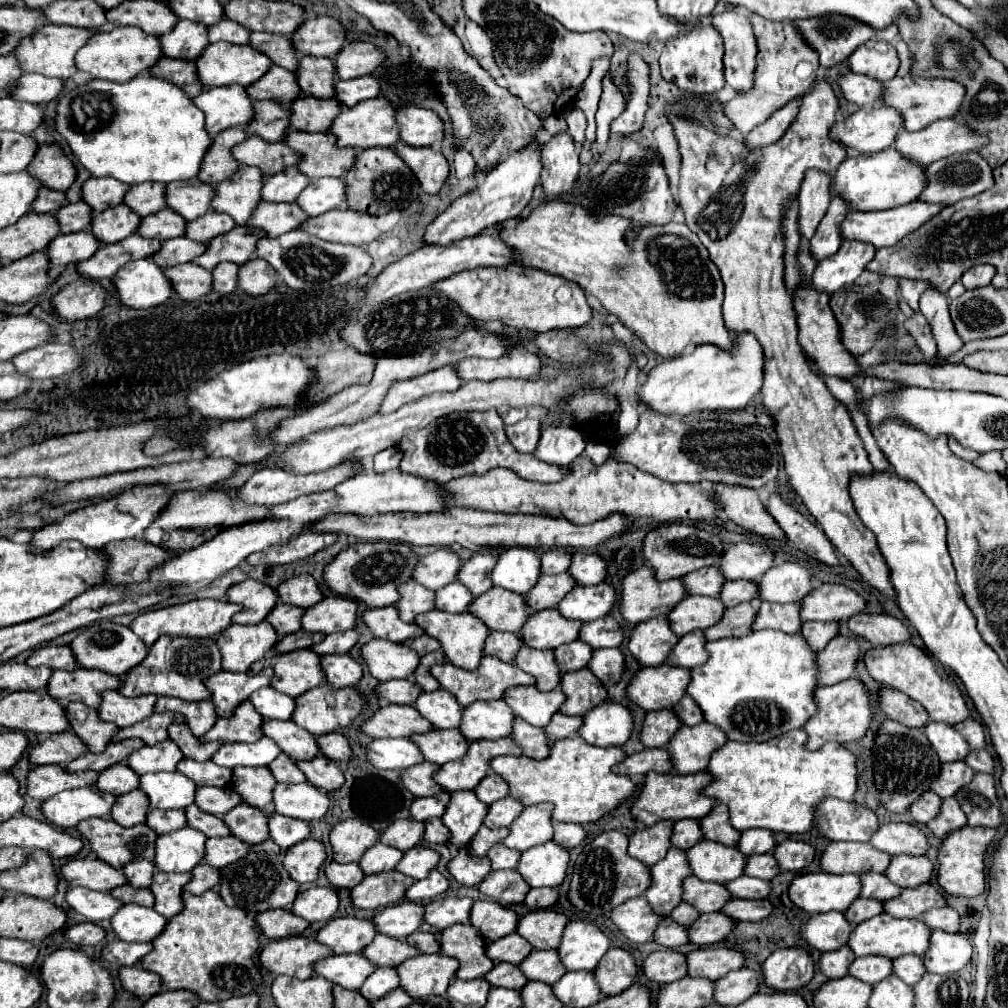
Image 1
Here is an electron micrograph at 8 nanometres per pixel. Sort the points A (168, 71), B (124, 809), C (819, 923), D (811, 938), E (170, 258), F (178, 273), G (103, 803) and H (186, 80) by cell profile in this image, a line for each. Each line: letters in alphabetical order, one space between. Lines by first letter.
A H
B
C D
E
F
G

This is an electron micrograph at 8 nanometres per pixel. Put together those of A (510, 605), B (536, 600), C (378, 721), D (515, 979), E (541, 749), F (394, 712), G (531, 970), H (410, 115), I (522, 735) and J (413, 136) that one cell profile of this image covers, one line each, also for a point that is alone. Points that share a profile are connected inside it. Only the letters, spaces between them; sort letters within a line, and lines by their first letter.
A
B
C F
D
E I
G
H J

